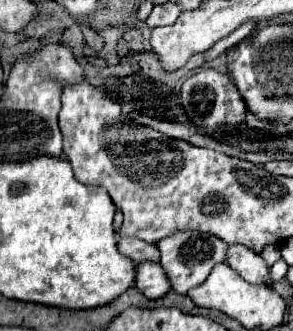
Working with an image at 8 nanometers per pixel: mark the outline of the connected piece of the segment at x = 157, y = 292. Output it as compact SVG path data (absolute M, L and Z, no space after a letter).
M153 262L137 264L137 280L135 280L135 286L149 300L163 298L171 290L169 280L165 278L165 270L161 270L161 264L153 264Z

